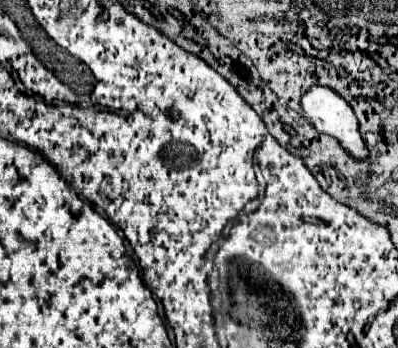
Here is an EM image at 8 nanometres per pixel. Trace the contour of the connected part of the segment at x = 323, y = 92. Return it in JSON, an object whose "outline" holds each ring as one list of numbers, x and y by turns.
{"outline":[[312,86,302,96,302,110,316,132,338,138,338,142,360,160,368,156,354,110,338,92,326,86]]}

